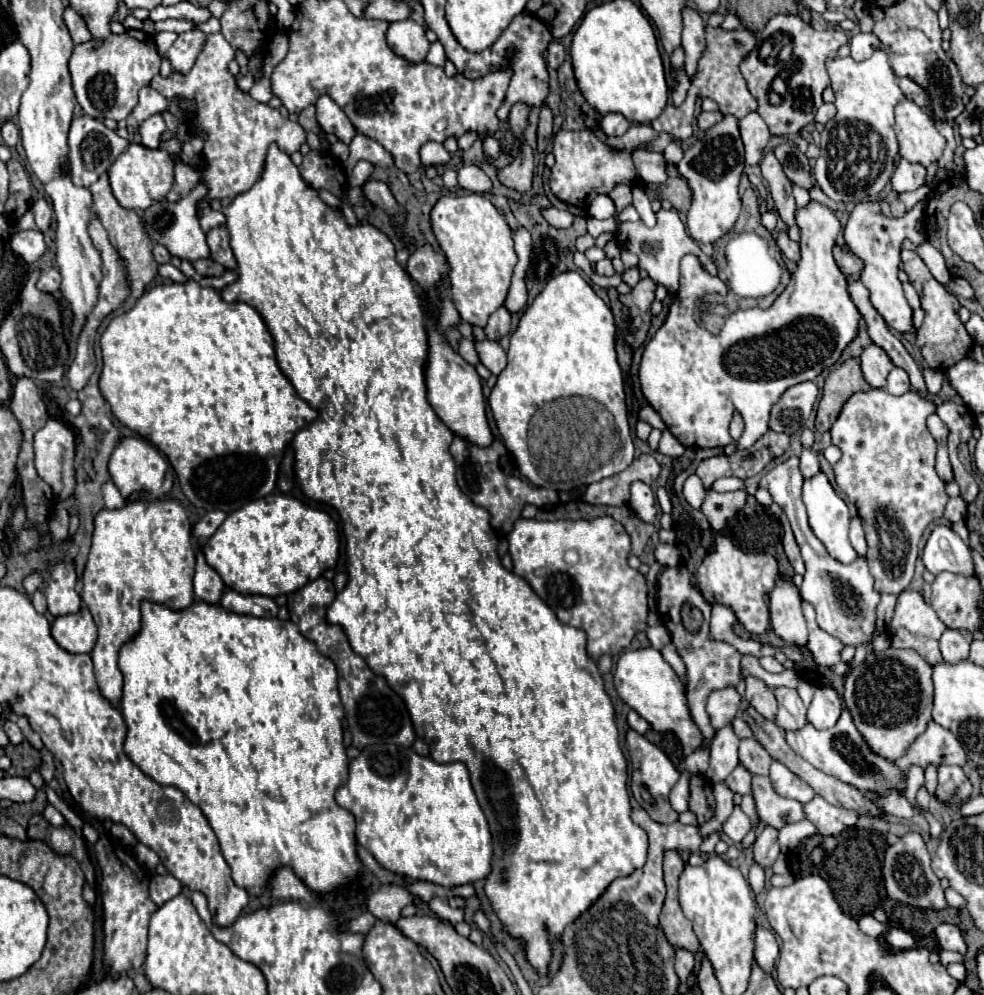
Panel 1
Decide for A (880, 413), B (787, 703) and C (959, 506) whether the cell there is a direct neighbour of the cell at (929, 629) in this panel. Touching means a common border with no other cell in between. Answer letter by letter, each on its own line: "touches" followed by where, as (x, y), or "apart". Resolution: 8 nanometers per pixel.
A: touches (903, 590)
B: apart
C: apart

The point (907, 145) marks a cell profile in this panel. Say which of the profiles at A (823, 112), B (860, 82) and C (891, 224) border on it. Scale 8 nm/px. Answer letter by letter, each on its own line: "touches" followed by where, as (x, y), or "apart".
A: apart
B: touches (893, 126)
C: apart

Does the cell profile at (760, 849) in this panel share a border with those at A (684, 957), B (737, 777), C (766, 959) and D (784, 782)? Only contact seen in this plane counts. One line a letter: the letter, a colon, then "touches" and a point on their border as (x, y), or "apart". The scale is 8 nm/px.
A: apart
B: apart
C: apart
D: apart

